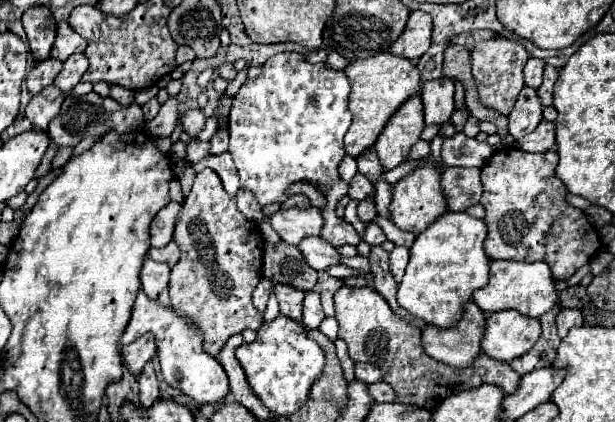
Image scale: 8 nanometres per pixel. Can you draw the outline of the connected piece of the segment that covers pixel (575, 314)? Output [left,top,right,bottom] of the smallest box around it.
[555,308,583,338]

